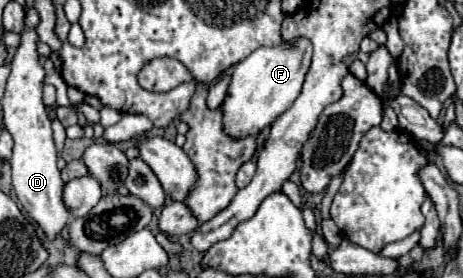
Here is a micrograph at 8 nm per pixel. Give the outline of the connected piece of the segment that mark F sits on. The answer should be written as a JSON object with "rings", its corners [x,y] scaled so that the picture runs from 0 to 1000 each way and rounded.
{"rings":[[[646,140],[637,162],[611,155],[590,176],[555,176],[516,234],[508,234],[499,263],[499,299],[477,371],[482,471],[499,500],[559,486],[641,356],[667,227],[672,227],[672,155],[663,155],[663,140]]]}

